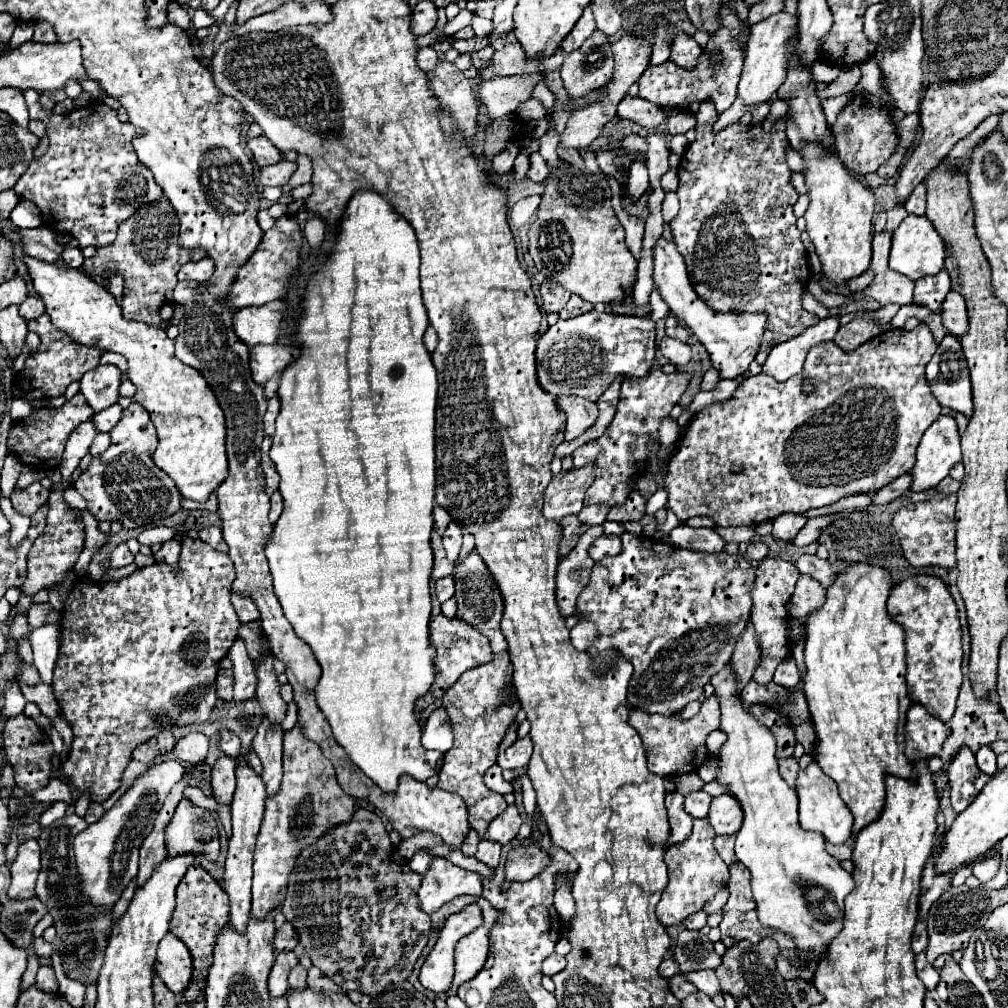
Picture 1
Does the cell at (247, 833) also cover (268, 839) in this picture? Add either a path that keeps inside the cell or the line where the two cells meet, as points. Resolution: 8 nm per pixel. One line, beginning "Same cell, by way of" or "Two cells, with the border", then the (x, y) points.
Two cells, with the border (252, 916), (252, 878), (254, 875), (252, 866), (254, 863), (254, 850), (268, 798)

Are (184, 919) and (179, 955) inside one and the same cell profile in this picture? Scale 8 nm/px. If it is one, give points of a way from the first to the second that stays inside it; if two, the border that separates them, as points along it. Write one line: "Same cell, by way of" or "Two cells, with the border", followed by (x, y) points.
Two cells, with the border (170, 932), (174, 933), (187, 946), (189, 953), (192, 955), (192, 979), (179, 999)

